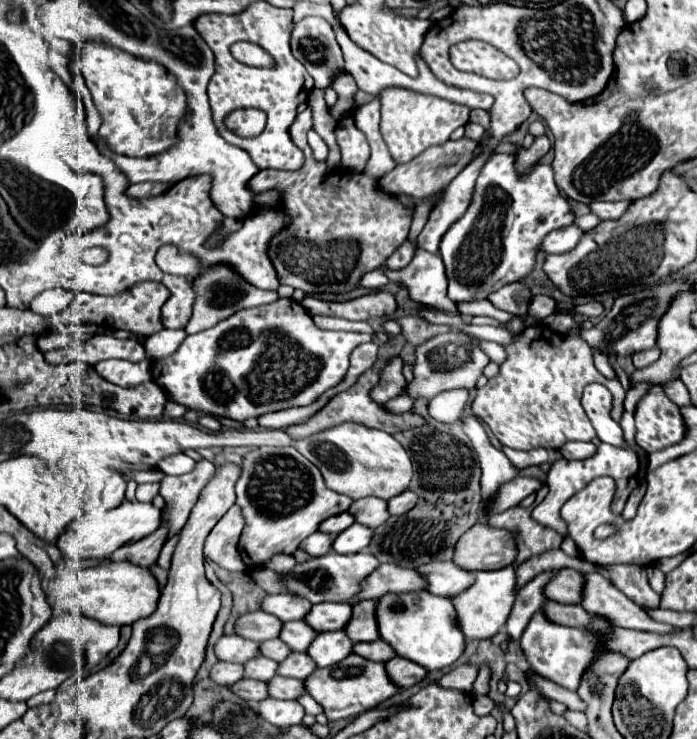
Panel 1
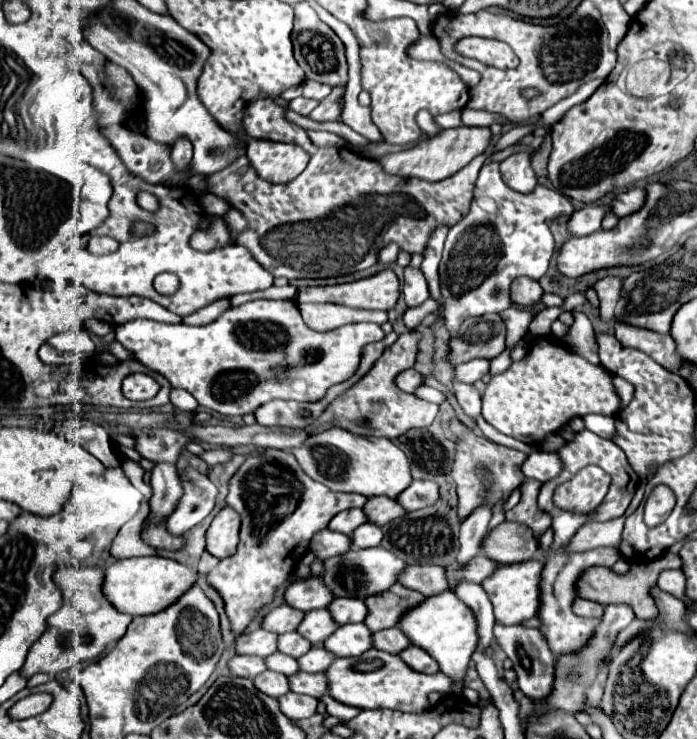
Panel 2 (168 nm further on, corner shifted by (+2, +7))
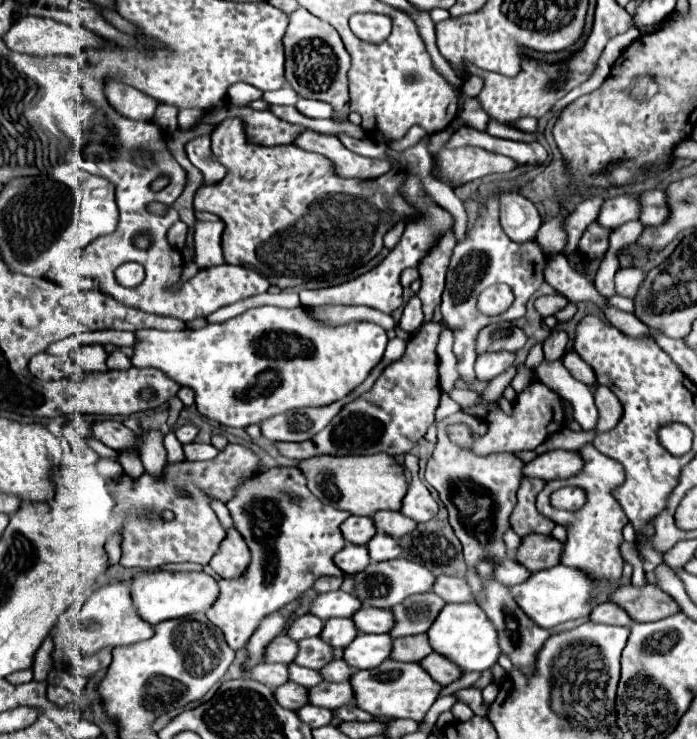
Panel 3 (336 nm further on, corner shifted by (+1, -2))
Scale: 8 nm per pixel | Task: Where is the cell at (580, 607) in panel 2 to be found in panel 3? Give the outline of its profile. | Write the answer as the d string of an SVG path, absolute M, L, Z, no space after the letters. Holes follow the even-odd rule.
M604 602L600 606L596 606L590 614L592 622L600 622L600 624L616 624L616 626L632 626L632 618L624 612L624 608L620 608L614 602Z

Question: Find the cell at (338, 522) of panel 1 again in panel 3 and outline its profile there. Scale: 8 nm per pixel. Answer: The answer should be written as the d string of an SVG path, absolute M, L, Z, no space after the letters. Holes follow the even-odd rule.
M350 516L340 528L344 538L352 544L368 544L368 540L376 534L374 520L366 516Z

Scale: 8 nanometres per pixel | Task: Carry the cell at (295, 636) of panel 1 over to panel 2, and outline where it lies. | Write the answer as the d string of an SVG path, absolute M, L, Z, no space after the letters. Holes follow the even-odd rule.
M315 609L307 611L303 617L303 623L299 623L297 633L303 635L311 645L323 645L323 641L337 629L335 621L331 619L327 609Z

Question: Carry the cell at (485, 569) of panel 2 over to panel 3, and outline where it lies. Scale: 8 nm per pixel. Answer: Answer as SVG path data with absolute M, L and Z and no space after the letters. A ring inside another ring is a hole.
M506 558L506 560L494 570L494 576L496 576L496 580L502 582L502 584L516 586L516 584L528 580L528 576L532 576L532 574L530 574L528 568L524 568L518 560Z

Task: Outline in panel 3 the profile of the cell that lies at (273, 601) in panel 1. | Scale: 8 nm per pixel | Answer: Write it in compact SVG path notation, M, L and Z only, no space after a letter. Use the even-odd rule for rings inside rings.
M328 592L328 594L320 594L310 612L322 620L330 620L330 618L348 618L352 614L356 614L360 610L360 600L356 600L356 596L348 594L348 592Z

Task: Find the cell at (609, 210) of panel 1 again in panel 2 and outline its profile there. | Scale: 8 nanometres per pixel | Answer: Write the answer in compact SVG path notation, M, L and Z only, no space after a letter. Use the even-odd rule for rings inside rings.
M631 187L631 189L613 197L611 209L615 215L625 217L625 215L635 213L643 203L645 203L645 189L643 187Z

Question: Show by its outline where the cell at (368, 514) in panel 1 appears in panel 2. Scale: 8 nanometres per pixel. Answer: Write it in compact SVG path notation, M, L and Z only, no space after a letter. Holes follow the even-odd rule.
M369 497L363 505L363 511L367 515L367 521L375 525L385 525L405 513L405 509L391 497Z

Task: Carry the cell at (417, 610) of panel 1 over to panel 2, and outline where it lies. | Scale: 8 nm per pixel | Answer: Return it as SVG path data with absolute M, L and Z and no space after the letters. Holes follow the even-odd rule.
M453 591L427 597L425 603L419 603L419 607L405 611L399 619L399 629L407 635L407 639L411 639L413 645L423 647L439 663L445 675L451 675L453 679L465 677L467 663L477 645L477 625L471 609Z

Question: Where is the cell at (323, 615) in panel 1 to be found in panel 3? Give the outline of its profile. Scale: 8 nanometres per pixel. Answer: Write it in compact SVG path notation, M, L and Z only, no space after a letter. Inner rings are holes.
M362 608L352 616L356 622L356 628L360 632L372 632L372 634L382 634L390 632L396 624L394 616L390 610L380 610L380 608Z

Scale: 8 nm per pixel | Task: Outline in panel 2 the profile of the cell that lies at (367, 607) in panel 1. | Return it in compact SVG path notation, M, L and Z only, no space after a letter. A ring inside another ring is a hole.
M395 583L387 591L383 591L381 595L371 595L371 599L365 599L365 603L367 603L367 619L363 623L373 633L381 631L381 629L395 627L401 613L405 609L409 609L409 607L415 607L423 599L425 597L421 593L405 589L399 583Z

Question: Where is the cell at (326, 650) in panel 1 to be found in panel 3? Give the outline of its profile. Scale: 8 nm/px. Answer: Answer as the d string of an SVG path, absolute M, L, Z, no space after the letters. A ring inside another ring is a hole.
M388 633L360 634L344 650L344 660L356 670L378 668L392 654L392 642Z

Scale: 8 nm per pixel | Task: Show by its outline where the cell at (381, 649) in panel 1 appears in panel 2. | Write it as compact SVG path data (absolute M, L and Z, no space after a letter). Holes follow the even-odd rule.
M391 627L391 629L383 629L383 631L377 631L371 635L373 637L373 647L375 649L381 649L381 651L387 651L387 653L399 653L403 651L405 647L409 647L409 639L397 629L397 627Z

